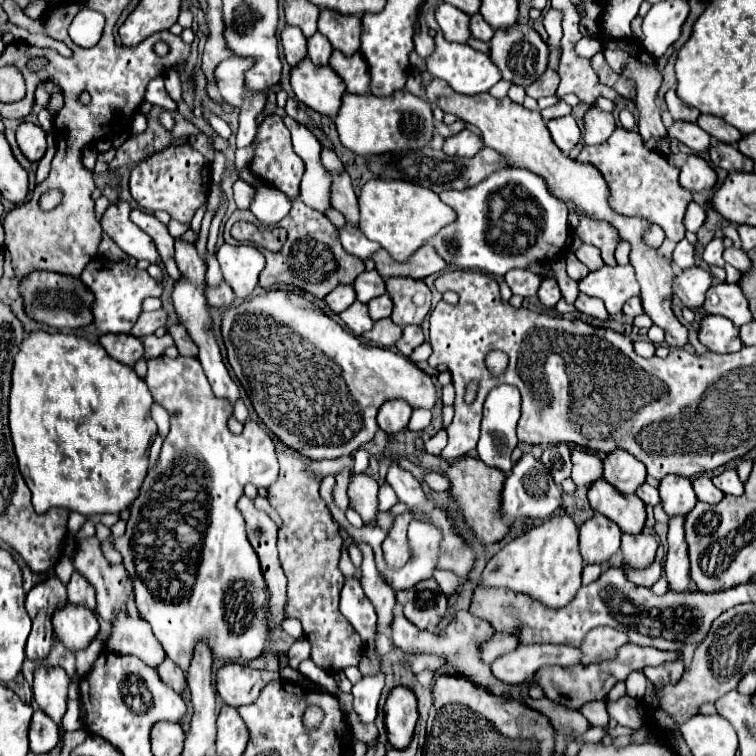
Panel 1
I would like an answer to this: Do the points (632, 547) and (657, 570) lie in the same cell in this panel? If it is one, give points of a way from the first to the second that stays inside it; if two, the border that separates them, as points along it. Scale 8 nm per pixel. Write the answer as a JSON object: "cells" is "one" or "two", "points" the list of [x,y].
{"cells":"two","points":[[622,563],[627,564],[630,568],[643,570],[647,567],[650,567],[656,561]]}

